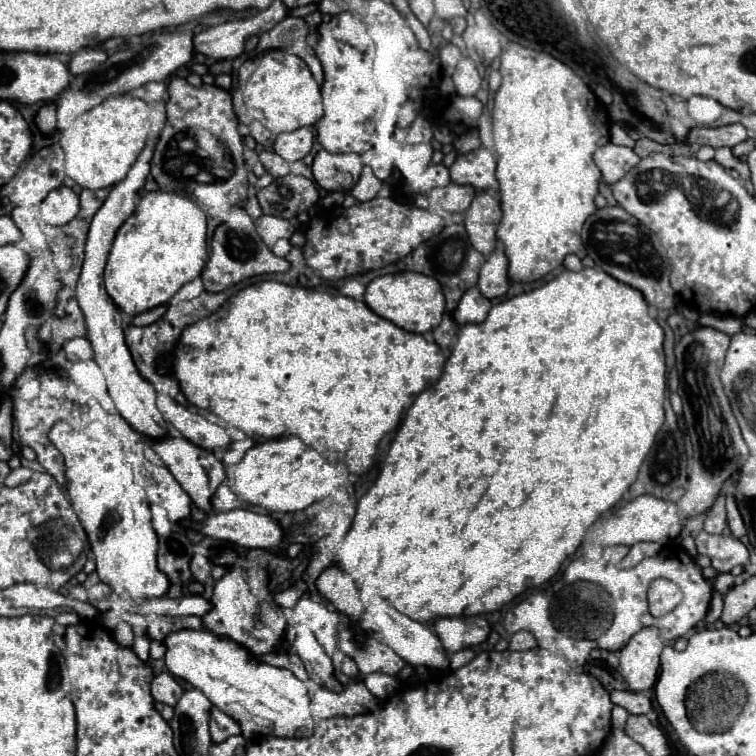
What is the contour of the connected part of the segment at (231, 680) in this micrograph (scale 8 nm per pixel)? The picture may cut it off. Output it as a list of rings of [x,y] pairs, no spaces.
[[[204,628],[172,632],[166,636],[164,644],[168,648],[164,656],[168,672],[202,690],[216,708],[232,716],[240,724],[244,738],[304,738],[314,732],[316,724],[310,714],[310,694],[306,684],[290,670],[258,662],[246,648],[228,638],[218,638]]]

